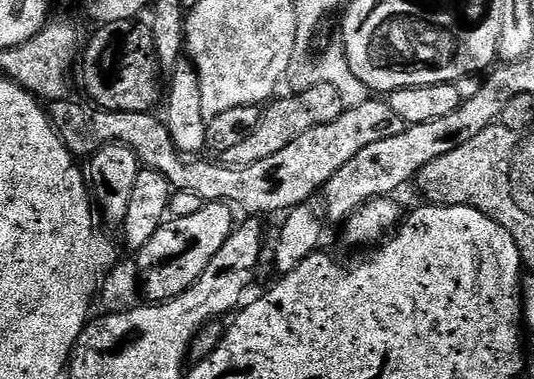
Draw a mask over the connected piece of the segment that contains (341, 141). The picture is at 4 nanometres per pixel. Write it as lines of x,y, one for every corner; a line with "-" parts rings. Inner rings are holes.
74,98
56,100
49,105
48,115
54,123
54,128
58,136
66,143
71,153
76,158
89,158
96,150
100,150
109,144
123,144
128,146
138,156
139,165
143,169
151,168
155,172
155,177
169,182
171,189
175,193
187,192
190,196
195,196
198,202
207,204
228,204
235,209
243,208
246,214
254,218
267,218
273,212
285,214
292,208
298,208
301,204
310,204
311,201
321,193
322,187
336,174
347,162
352,162
360,150
372,146
376,142
387,138
393,138
406,129
404,118
392,110
392,106
385,99
369,98
360,106
343,108
342,113
332,122
324,122
324,126
312,126
312,130
304,130
300,138
295,138
284,146
277,154
272,154
272,158
263,158
261,162
255,162
253,166
247,168
229,168
227,164
215,162
205,158
187,159
178,152
172,142
172,134
169,133
165,119
154,112
117,112
116,110
104,110
96,108
89,102
77,104

